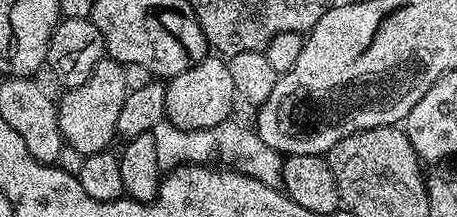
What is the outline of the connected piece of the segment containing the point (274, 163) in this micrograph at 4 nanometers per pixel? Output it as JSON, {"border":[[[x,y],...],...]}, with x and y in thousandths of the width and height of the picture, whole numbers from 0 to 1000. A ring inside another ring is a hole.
{"border":[[[363,553],[344,567],[335,604],[344,645],[344,737],[359,788],[385,783],[403,756],[453,756],[464,742],[468,710],[481,710],[495,760],[508,783],[525,783],[571,848],[608,862],[619,829],[621,714],[611,710],[571,627],[560,618],[547,576],[530,581],[516,553],[499,553],[475,571],[466,590],[446,599],[407,599],[387,590]]]}

